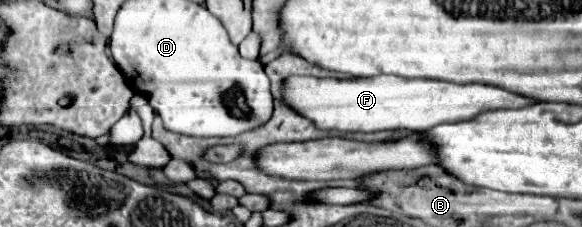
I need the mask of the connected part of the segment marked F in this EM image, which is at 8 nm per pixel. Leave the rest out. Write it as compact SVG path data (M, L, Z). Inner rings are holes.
M385 74L375 78L291 76L291 80L283 84L283 100L287 100L289 108L295 108L295 112L311 120L319 130L337 132L379 132L397 128L425 132L441 122L461 122L485 110L511 108L511 94L515 92L491 84L453 84Z

